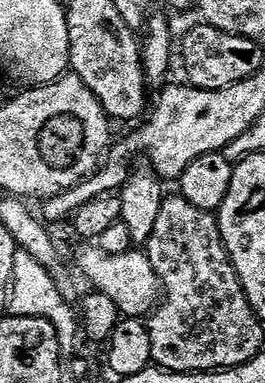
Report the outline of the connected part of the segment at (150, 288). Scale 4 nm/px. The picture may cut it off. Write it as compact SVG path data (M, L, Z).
M83 245L79 251L79 267L94 290L105 293L117 305L120 316L143 319L150 316L161 299L161 280L153 269L146 250L132 249L125 253L109 254L97 245Z

